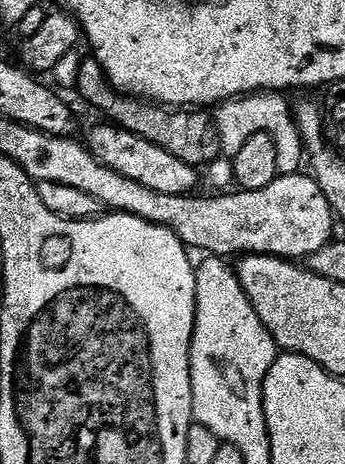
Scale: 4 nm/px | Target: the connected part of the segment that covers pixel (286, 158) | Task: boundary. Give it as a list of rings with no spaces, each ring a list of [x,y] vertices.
[[[257,92],[250,96],[240,96],[233,100],[225,100],[214,109],[213,119],[219,131],[219,151],[224,157],[233,158],[241,154],[241,150],[257,134],[264,132],[277,142],[277,166],[279,175],[293,176],[305,164],[303,139],[295,125],[292,105],[287,105],[286,95],[278,92]]]

